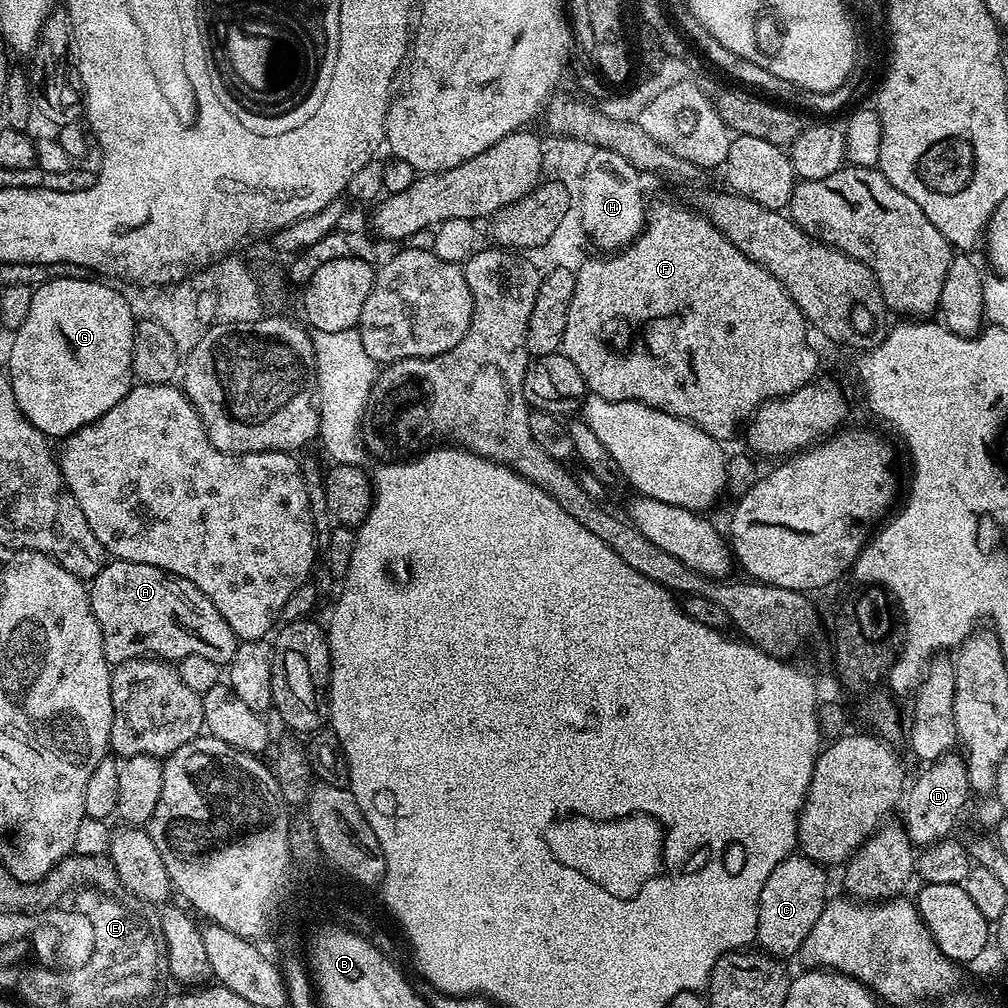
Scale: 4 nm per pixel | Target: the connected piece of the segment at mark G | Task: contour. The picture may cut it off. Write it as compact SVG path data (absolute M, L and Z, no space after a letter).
M96 278L48 280L33 291L30 314L26 314L26 322L15 329L13 336L16 337L12 340L6 365L8 378L22 414L26 414L31 424L46 437L66 437L102 418L102 414L106 414L110 406L118 406L134 386L132 355L138 321L132 316L123 291L115 292L111 286Z

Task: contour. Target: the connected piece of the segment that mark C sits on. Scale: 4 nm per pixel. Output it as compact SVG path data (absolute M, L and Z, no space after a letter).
M793 854L787 856L774 870L770 870L770 878L766 878L766 886L762 886L762 894L758 898L758 926L755 943L768 955L777 958L792 956L803 949L806 934L814 930L814 922L818 922L818 914L822 914L829 899L828 876L825 865L816 863L809 856Z

